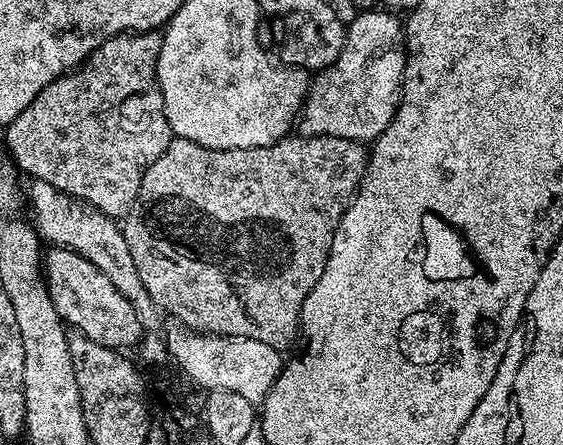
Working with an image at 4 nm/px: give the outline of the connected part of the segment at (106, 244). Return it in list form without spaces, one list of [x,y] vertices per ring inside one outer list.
[[[30,180],[28,184],[27,209],[33,212],[31,224],[42,242],[70,249],[95,263],[95,267],[99,267],[99,271],[103,271],[103,275],[107,275],[107,279],[111,279],[111,283],[115,283],[115,287],[119,287],[121,294],[133,304],[142,322],[149,323],[159,317],[157,304],[153,302],[151,295],[147,295],[147,287],[143,287],[143,279],[139,279],[139,271],[135,271],[135,259],[131,259],[122,226],[105,213],[98,213],[84,201],[59,192],[51,187],[51,183]]]

